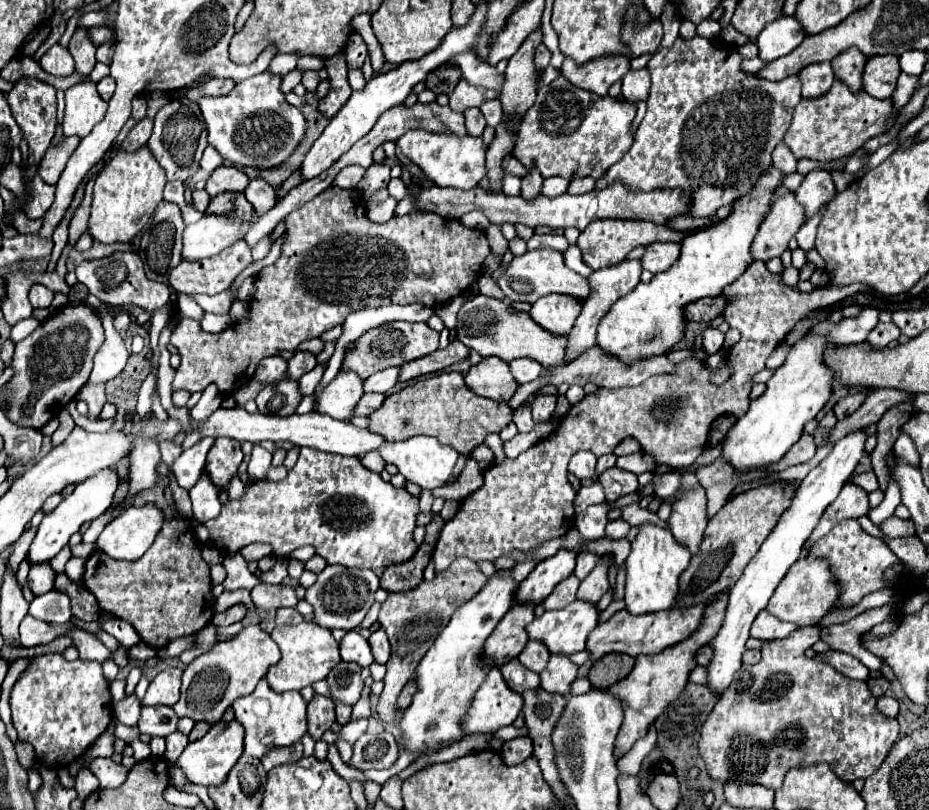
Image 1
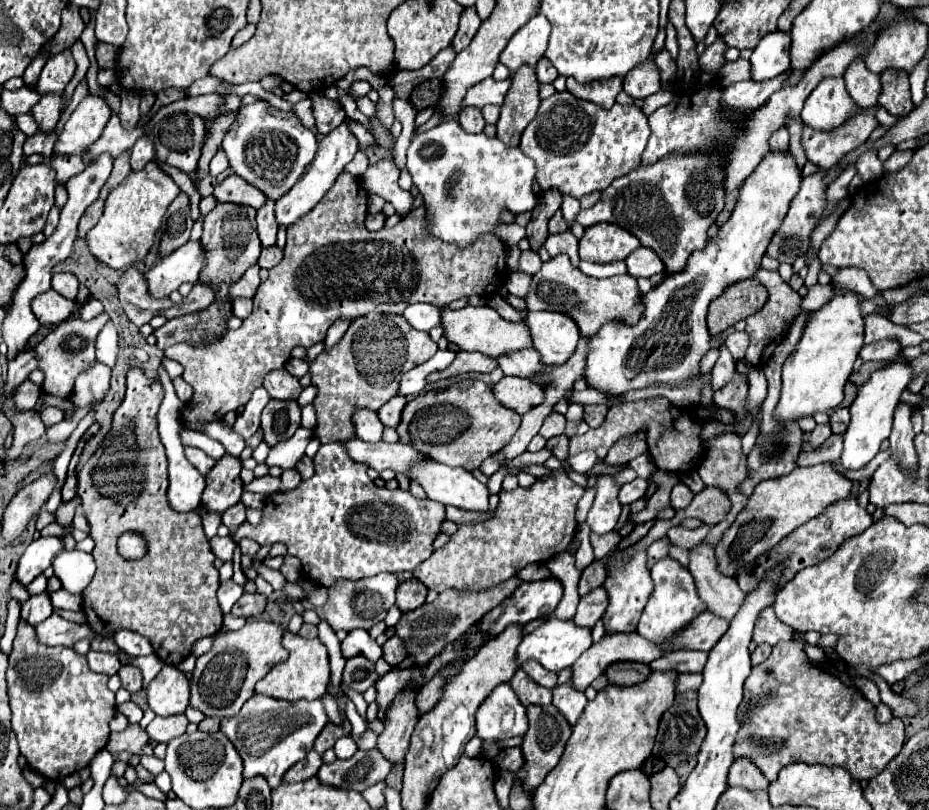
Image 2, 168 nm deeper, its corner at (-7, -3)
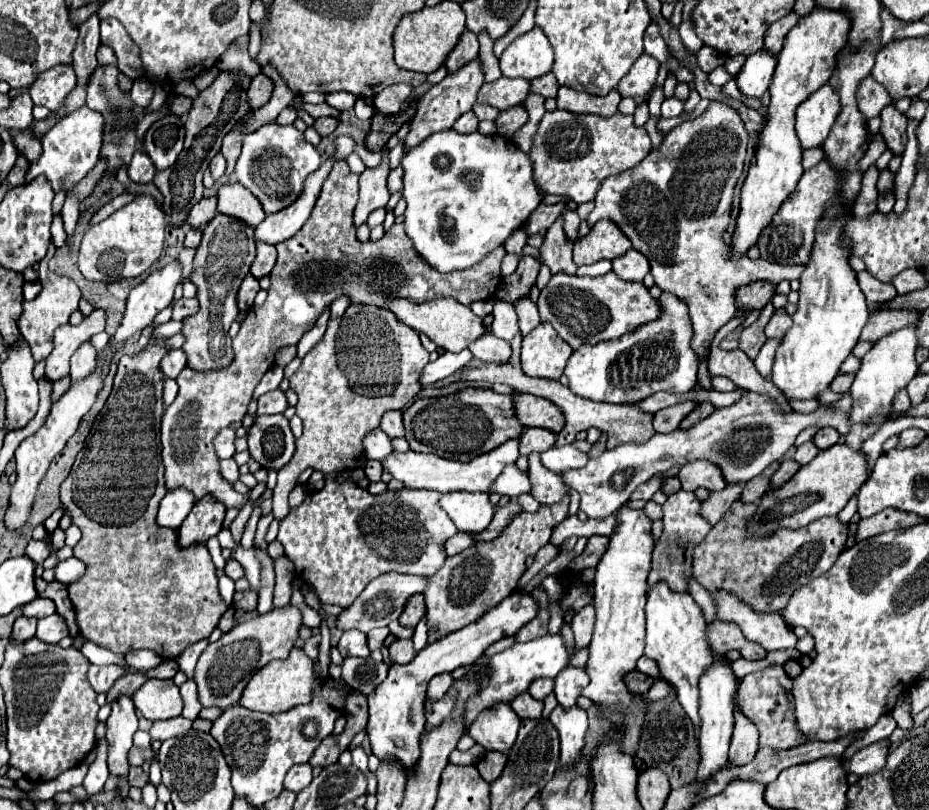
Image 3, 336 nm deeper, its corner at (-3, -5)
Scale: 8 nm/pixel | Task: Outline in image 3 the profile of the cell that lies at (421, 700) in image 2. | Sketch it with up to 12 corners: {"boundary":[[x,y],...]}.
{"boundary":[[440,673],[428,683],[426,699],[442,699],[452,685],[450,673]]}

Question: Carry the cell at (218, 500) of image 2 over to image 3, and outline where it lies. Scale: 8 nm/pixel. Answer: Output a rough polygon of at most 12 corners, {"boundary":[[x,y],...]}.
{"boundary":[[198,499],[178,529],[178,543],[204,543],[222,529],[226,507]]}

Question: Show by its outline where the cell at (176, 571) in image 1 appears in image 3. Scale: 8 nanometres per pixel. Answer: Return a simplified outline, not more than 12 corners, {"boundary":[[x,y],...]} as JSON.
{"boundary":[[168,349],[120,359],[62,505],[82,637],[164,661],[228,609],[156,523]]}

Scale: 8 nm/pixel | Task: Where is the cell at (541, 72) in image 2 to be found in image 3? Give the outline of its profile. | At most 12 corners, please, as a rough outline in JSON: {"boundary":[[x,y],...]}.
{"boundary":[[554,75],[530,81],[530,91],[556,97],[558,83]]}

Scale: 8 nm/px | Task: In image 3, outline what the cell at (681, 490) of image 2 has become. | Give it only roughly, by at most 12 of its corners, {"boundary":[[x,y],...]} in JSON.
{"boundary":[[690,491],[668,497],[648,585],[688,591],[692,551],[712,525]]}

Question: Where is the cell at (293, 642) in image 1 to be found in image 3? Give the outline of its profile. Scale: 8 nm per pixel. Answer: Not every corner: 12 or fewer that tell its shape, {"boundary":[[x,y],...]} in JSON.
{"boundary":[[294,647],[264,665],[240,705],[278,713],[312,701],[314,661]]}

